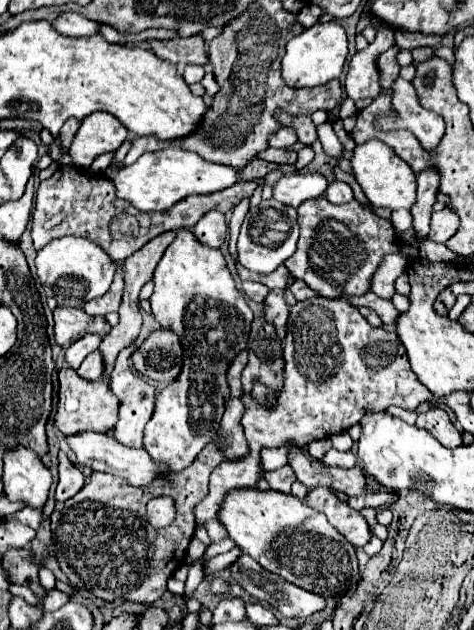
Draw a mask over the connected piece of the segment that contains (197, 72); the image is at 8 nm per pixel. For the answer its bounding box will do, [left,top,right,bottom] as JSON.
[184,65,204,85]

